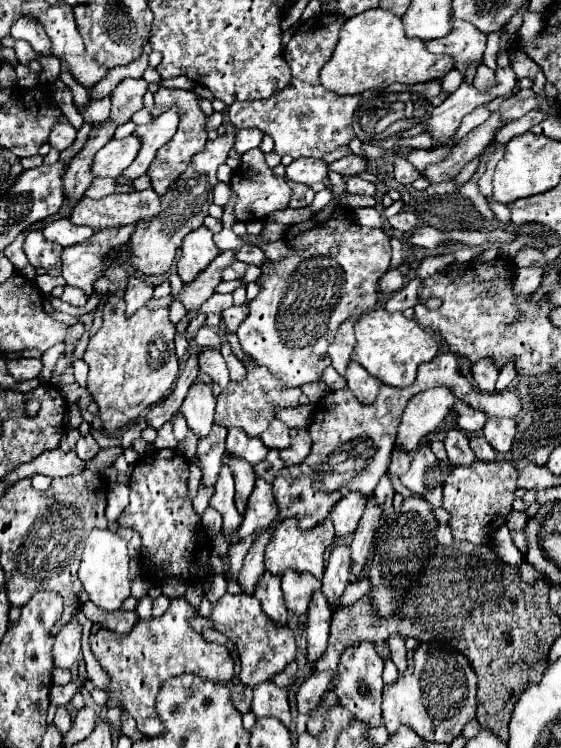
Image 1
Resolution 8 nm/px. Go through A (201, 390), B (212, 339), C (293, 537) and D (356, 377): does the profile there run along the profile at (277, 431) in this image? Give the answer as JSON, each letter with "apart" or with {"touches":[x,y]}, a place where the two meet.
{"A":"apart","B":"apart","C":"apart","D":"apart"}

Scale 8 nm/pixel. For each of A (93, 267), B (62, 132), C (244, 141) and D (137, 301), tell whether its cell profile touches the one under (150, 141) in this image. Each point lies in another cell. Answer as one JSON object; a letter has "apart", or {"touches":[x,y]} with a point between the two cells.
{"A":"apart","B":"apart","C":"apart","D":"apart"}

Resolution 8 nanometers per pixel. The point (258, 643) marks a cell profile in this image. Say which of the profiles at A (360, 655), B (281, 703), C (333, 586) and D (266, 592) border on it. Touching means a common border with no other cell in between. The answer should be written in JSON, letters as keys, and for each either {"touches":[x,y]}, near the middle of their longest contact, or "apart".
{"A":"apart","B":{"touches":[261,682]},"C":"apart","D":{"touches":[266,616]}}

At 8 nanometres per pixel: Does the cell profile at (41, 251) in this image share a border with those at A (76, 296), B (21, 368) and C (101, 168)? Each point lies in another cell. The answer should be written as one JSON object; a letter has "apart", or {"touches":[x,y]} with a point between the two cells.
{"A":"apart","B":"apart","C":"apart"}

